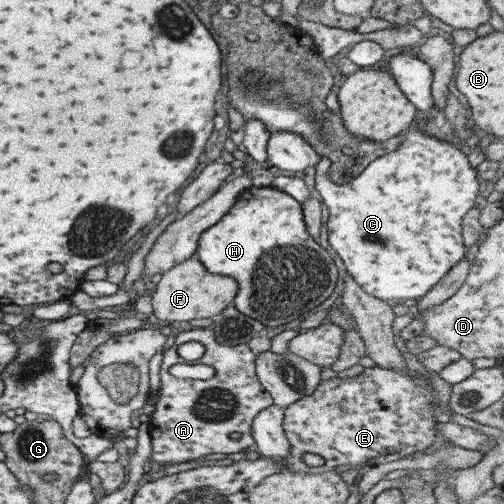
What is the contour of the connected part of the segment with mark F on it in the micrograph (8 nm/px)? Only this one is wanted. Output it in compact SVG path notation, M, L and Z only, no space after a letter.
M195 255L185 261L175 264L171 269L162 274L150 294L151 312L159 320L161 325L175 327L181 321L188 322L192 319L203 319L221 314L234 300L237 293L237 282L229 276L217 276L209 274Z

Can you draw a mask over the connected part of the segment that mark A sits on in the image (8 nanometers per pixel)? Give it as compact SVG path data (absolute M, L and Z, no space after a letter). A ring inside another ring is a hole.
M190 329L188 331L183 331L183 330L178 330L176 335L174 335L174 337L172 337L170 339L170 342L168 343L168 346L164 349L164 351L162 352L162 359L161 359L161 363L160 363L160 369L159 369L159 390L158 390L158 398L156 403L153 405L153 407L151 409L148 410L148 415L150 417L148 423L148 435L150 436L150 446L151 446L151 454L150 454L150 458L152 458L155 461L155 467L156 466L156 462L172 462L172 463L181 463L181 462L189 462L189 460L193 460L193 458L201 458L201 456L205 456L206 454L231 454L232 452L237 452L237 451L242 451L242 450L249 450L253 447L254 444L254 440L251 438L250 435L250 426L252 423L252 418L260 411L263 409L266 409L269 405L272 404L272 398L271 395L268 395L267 392L263 391L263 387L261 387L261 383L259 383L259 381L257 381L257 375L255 375L255 363L254 363L254 352L246 345L246 344L235 344L235 346L223 346L223 344L219 344L219 342L216 341L216 338L214 337L214 332L212 331L212 329ZM190 340L194 340L195 342L200 342L203 345L204 348L204 352L201 355L200 358L193 360L193 361L185 361L183 358L179 357L179 355L177 355L177 353L175 352L175 349L177 346L179 346L179 344L183 344L183 342L189 342ZM173 364L207 364L207 366L211 366L211 368L213 368L215 374L213 375L212 378L209 378L209 380L190 380L189 378L184 379L183 378L174 378L173 376L171 376L171 374L169 374L169 372L167 371L167 368L169 368L170 366L173 366ZM231 432L239 432L239 434L241 434L241 436L239 436L239 438L237 439L231 439L229 437L229 434L231 434Z

